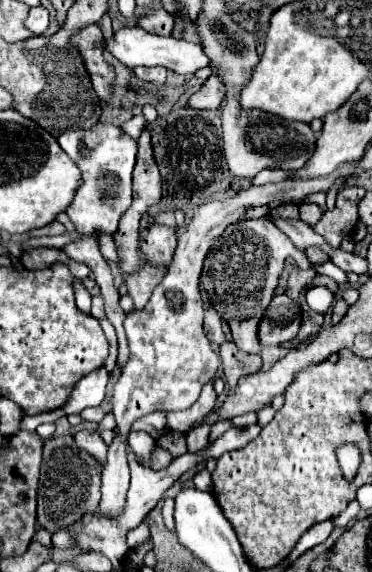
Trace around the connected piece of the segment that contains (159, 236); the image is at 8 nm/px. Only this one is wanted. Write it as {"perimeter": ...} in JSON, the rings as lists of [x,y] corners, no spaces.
{"perimeter":[[[150,224],[146,236],[140,240],[140,252],[150,266],[168,266],[176,248],[176,230],[168,226]]]}

